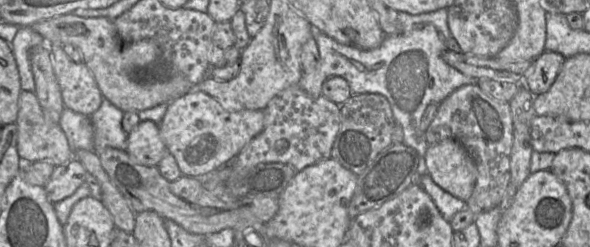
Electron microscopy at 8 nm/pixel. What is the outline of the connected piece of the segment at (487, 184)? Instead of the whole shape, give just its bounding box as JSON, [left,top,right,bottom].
[425,84,514,215]

